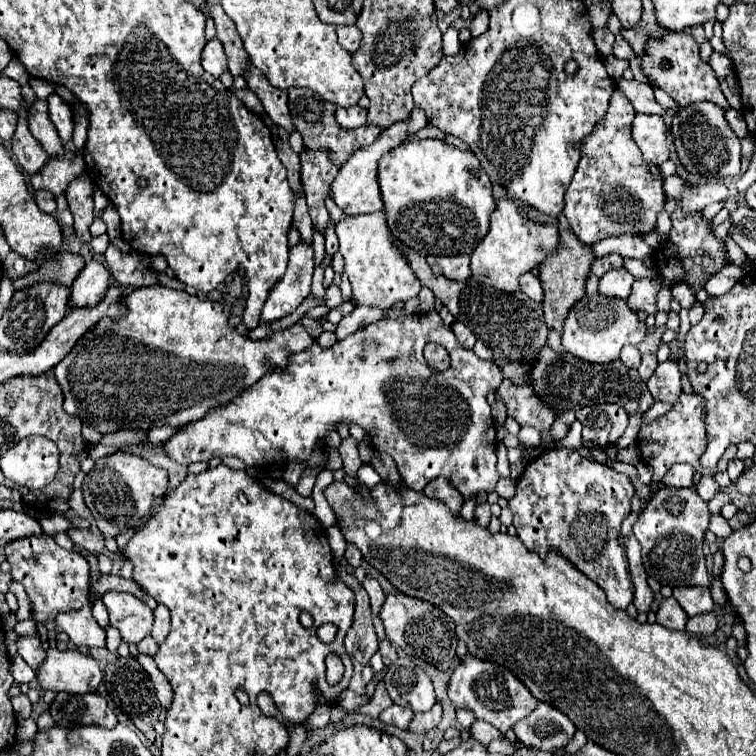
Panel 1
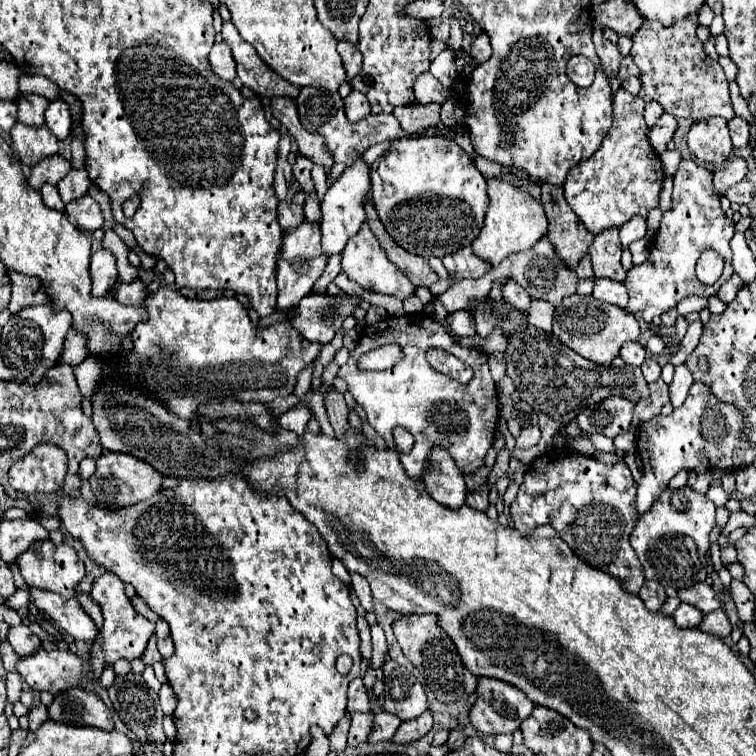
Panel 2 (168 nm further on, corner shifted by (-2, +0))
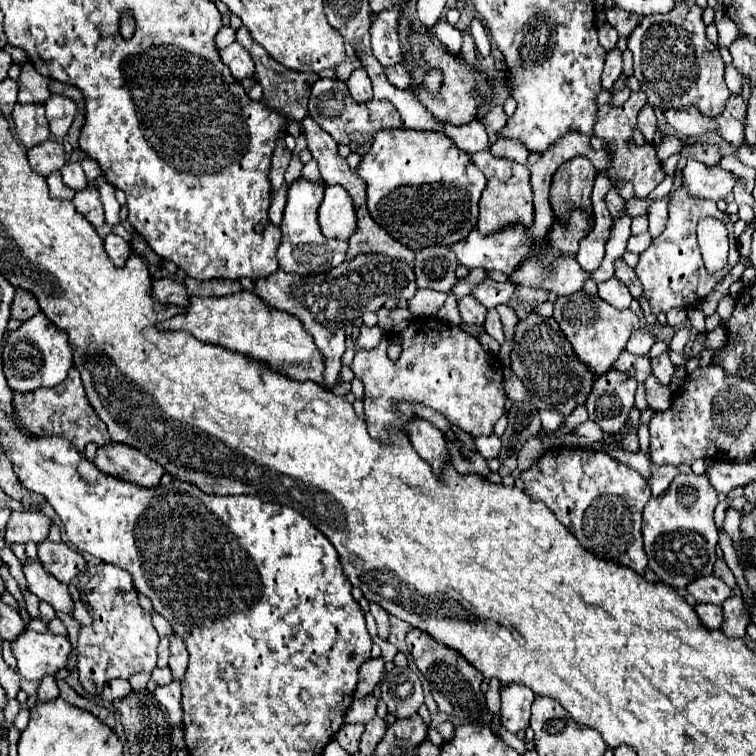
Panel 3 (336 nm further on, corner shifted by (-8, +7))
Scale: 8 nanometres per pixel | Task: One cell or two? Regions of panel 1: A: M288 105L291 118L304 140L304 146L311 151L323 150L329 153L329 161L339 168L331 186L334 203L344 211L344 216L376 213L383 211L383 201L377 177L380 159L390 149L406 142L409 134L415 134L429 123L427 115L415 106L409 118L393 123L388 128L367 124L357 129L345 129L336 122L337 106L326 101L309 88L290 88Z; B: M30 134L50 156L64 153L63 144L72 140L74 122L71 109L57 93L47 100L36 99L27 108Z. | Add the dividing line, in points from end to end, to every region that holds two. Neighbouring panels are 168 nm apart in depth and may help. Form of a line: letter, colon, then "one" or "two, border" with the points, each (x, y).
A: two, border (383, 128), (370, 144), (358, 148), (339, 168)
B: two, border (47, 100), (48, 117), (55, 128), (57, 136), (63, 143)

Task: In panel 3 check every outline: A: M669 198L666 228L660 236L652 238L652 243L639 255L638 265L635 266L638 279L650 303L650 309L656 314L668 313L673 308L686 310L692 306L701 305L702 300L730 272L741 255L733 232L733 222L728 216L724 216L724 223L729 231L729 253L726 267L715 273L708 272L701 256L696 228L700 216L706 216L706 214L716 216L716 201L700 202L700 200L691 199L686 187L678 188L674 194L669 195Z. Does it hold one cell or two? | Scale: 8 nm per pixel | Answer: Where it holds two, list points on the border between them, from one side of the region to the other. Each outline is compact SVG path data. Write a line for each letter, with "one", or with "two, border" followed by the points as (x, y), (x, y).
A: one

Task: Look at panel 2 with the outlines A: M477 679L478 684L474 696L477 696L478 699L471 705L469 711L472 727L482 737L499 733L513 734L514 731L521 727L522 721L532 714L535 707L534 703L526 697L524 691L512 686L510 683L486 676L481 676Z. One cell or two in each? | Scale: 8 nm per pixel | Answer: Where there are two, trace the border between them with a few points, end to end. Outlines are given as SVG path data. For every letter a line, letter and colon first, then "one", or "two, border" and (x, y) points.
A: one

